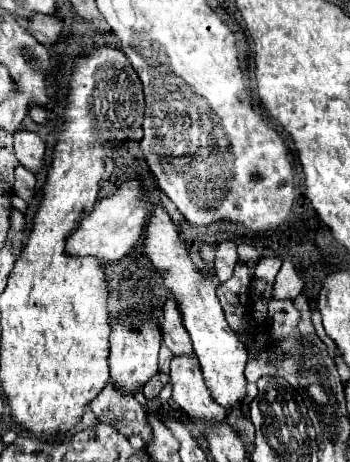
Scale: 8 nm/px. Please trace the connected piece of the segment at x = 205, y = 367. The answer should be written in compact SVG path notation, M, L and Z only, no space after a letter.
M158 206L152 210L152 218L146 228L146 240L144 240L144 252L152 260L152 264L158 270L164 270L166 288L170 294L178 300L184 326L194 342L194 352L200 360L202 374L206 380L206 386L212 392L212 398L224 406L224 408L240 408L246 398L246 378L244 378L244 366L248 360L246 346L238 342L236 334L230 330L222 306L216 298L214 288L218 286L216 278L206 278L188 258L188 248L180 240L176 226L172 222L172 216L166 208Z

